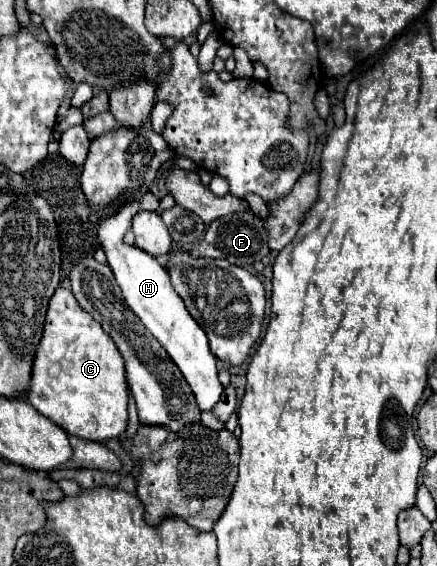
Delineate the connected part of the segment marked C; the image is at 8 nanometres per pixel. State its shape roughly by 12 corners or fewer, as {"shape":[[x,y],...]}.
{"shape":[[57,288],[23,400],[69,436],[127,430],[113,340]]}

